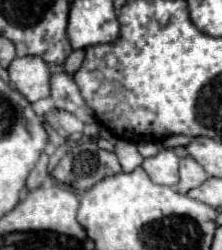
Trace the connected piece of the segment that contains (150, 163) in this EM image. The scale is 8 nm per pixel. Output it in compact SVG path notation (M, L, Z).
M162 149L158 155L144 159L142 169L148 173L148 177L158 185L170 185L174 187L178 183L178 155L170 149Z

